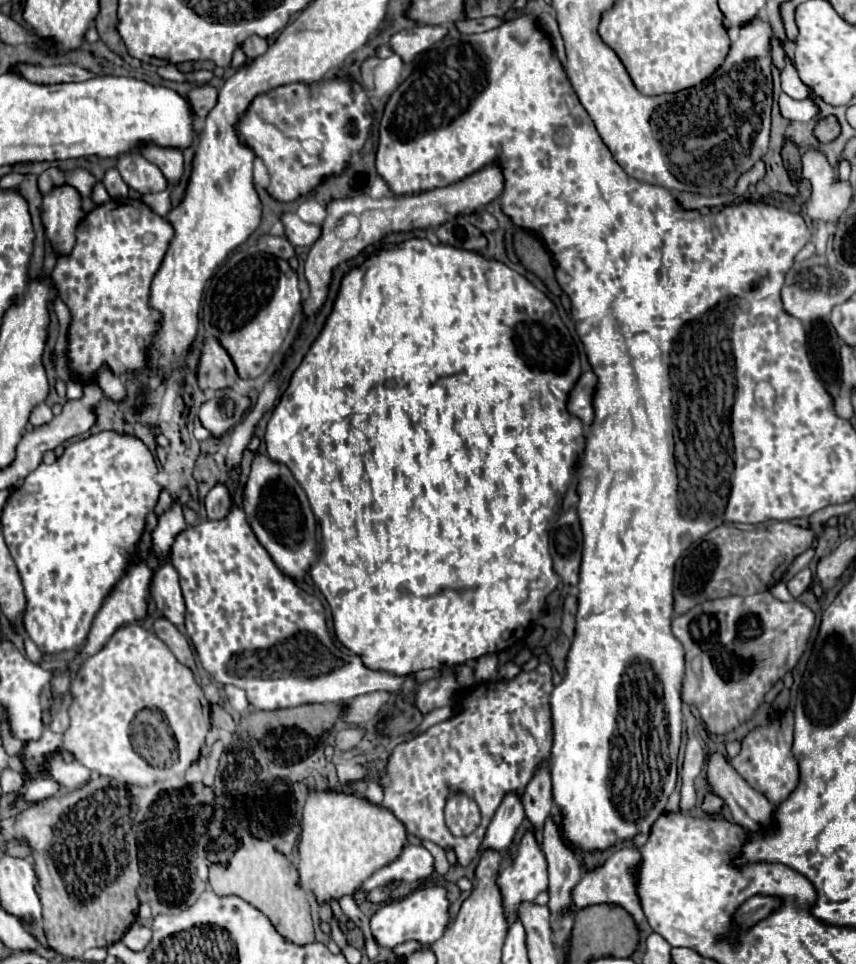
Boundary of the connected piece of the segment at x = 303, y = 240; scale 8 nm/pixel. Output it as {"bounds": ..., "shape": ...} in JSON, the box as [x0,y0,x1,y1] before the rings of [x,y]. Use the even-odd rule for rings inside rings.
{"bounds":[280,213,322,247],"shape":[[[284,213],[280,217],[284,231],[286,231],[286,239],[294,245],[294,247],[310,247],[318,235],[322,233],[318,225],[310,225],[304,223],[296,213]]]}

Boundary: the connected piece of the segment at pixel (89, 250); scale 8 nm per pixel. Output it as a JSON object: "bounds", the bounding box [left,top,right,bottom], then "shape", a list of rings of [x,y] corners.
{"bounds":[50,199,174,383],"shape":[[[112,199],[80,223],[76,233],[76,245],[70,255],[58,257],[56,267],[50,275],[60,299],[70,309],[72,321],[68,325],[68,367],[76,381],[96,383],[96,375],[102,365],[108,365],[114,375],[132,373],[140,381],[156,377],[156,371],[148,367],[150,363],[150,343],[160,329],[162,315],[150,307],[150,283],[158,271],[168,243],[174,237],[170,223],[156,215],[140,199]]]}

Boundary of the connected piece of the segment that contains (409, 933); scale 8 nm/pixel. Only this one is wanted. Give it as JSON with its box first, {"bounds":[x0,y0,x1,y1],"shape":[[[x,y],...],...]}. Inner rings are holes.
{"bounds":[370,887,450,947],"shape":[[[442,887],[416,889],[414,893],[410,893],[408,897],[400,899],[400,901],[382,905],[370,917],[370,929],[374,933],[374,939],[382,947],[396,947],[398,943],[404,943],[410,939],[416,939],[416,941],[428,945],[444,935],[444,929],[448,923],[448,907],[450,907],[450,903],[448,903],[446,891]]]}

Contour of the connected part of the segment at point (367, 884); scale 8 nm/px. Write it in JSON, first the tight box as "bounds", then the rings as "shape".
{"bounds":[360,845,434,891],"shape":[[[406,845],[402,855],[390,863],[388,867],[382,867],[376,871],[370,879],[366,879],[360,889],[362,891],[372,891],[374,887],[382,887],[386,881],[424,881],[434,875],[434,857],[430,855],[428,849],[422,845]]]}

